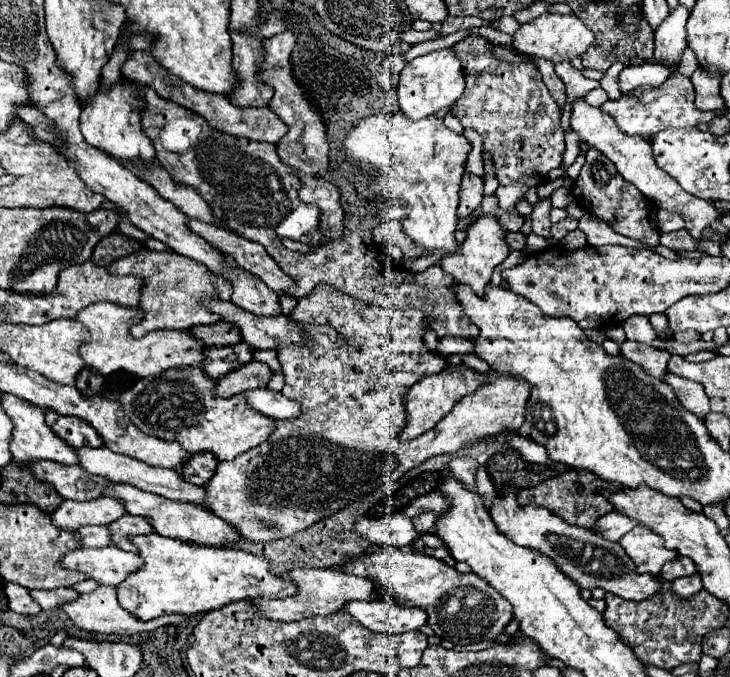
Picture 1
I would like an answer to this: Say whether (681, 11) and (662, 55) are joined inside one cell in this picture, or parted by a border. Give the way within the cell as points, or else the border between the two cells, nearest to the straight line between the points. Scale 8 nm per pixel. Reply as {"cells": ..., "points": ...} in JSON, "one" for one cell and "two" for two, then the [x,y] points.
{"cells":"one","points":[[670,50]]}

